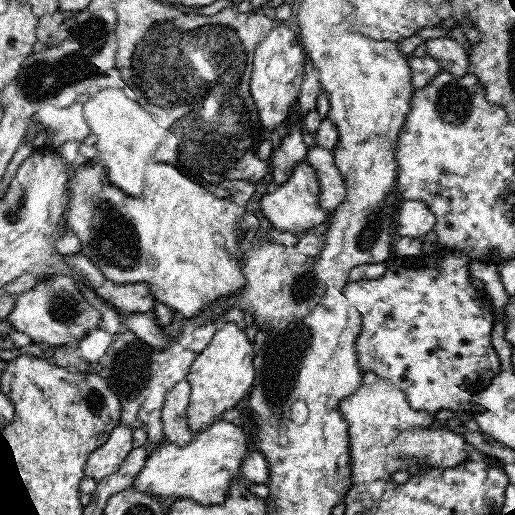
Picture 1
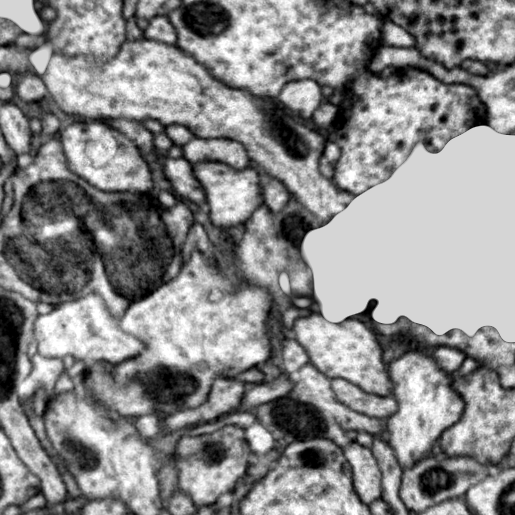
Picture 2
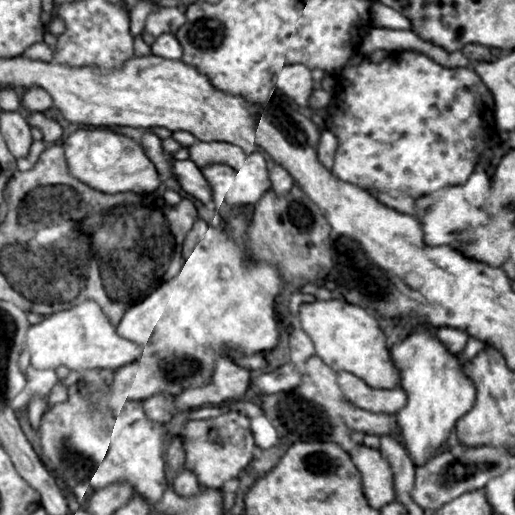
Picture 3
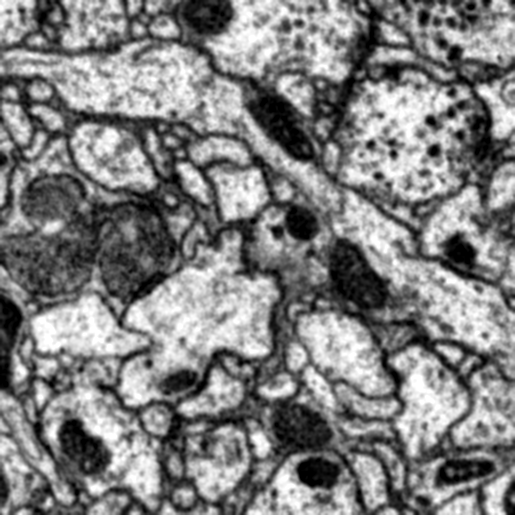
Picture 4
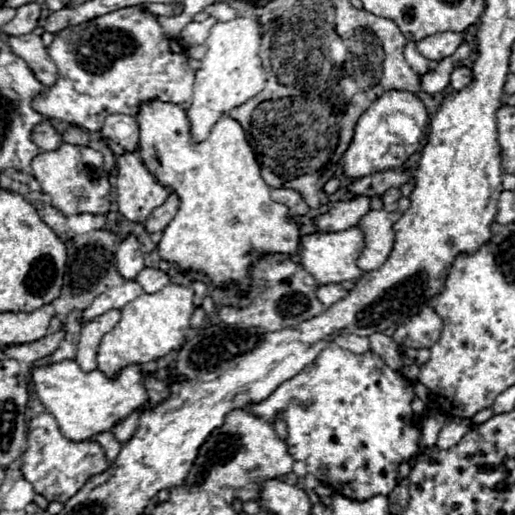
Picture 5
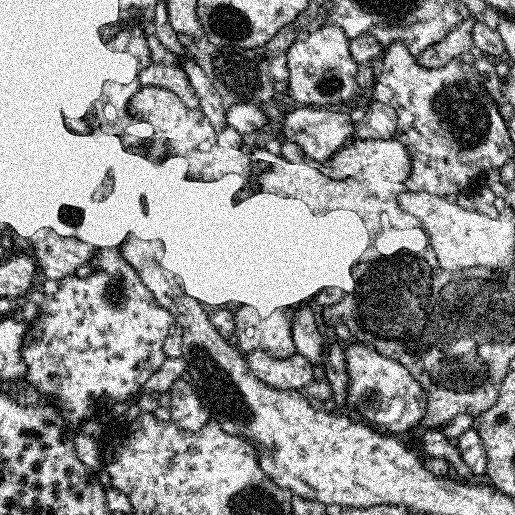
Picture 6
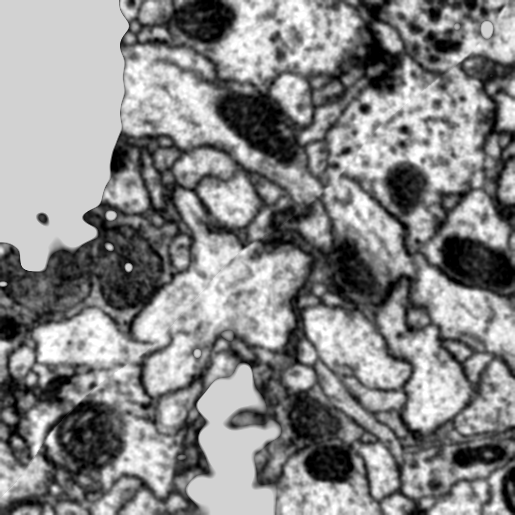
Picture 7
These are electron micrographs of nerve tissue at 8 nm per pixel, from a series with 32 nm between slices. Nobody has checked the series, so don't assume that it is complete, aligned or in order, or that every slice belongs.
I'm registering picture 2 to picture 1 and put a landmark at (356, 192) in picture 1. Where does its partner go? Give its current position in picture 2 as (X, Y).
(243, 134)

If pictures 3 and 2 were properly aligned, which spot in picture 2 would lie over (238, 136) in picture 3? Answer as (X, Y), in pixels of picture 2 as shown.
(240, 132)

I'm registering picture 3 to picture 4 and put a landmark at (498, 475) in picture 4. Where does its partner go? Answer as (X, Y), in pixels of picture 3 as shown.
(506, 472)

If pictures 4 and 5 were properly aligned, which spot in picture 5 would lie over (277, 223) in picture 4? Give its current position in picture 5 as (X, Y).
(294, 283)

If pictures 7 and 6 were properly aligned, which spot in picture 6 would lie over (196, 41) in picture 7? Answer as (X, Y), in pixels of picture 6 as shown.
(268, 489)

